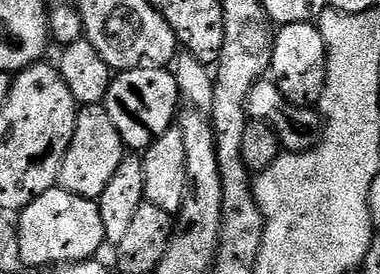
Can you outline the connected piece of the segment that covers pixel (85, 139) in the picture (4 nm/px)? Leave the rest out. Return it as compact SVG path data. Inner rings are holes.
M103 103L80 106L73 129L73 141L69 141L65 161L61 161L58 186L64 187L74 195L98 200L99 195L105 193L105 185L109 185L113 173L117 173L117 165L121 165L124 154L121 133L117 133L117 125L113 125L106 106Z

